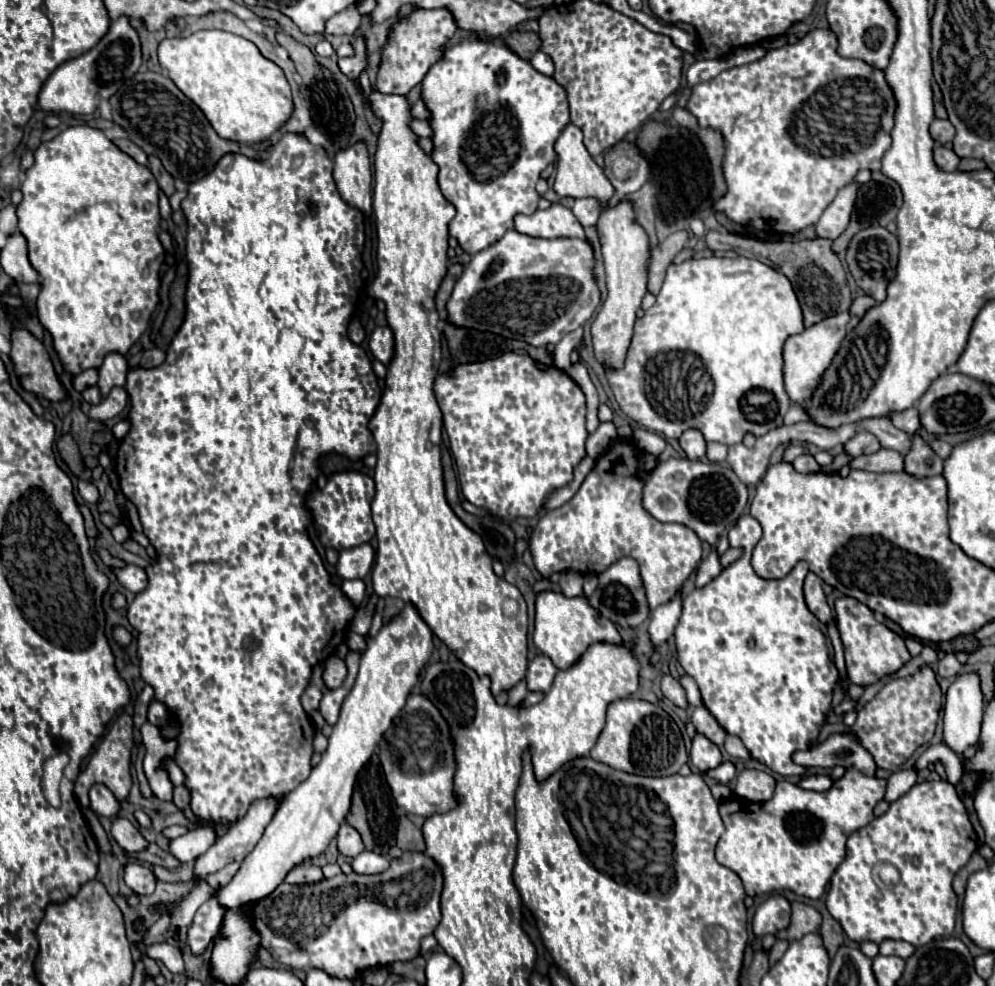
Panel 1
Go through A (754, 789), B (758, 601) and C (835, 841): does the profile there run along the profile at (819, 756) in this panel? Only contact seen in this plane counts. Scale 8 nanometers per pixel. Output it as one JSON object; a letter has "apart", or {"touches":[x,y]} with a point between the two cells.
{"A":"apart","B":{"touches":[798,764]},"C":{"touches":[861,771]}}

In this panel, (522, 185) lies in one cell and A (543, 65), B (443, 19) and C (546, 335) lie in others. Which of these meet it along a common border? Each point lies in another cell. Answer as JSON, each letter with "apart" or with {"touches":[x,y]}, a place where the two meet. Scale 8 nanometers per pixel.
{"A":{"touches":[538,70]},"B":{"touches":[433,64]},"C":{"touches":[493,243]}}

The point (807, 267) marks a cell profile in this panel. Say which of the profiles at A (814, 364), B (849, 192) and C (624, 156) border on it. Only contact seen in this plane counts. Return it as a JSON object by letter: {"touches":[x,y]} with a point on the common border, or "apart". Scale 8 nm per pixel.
{"A":{"touches":[826,317]},"B":{"touches":[825,237]},"C":"apart"}

